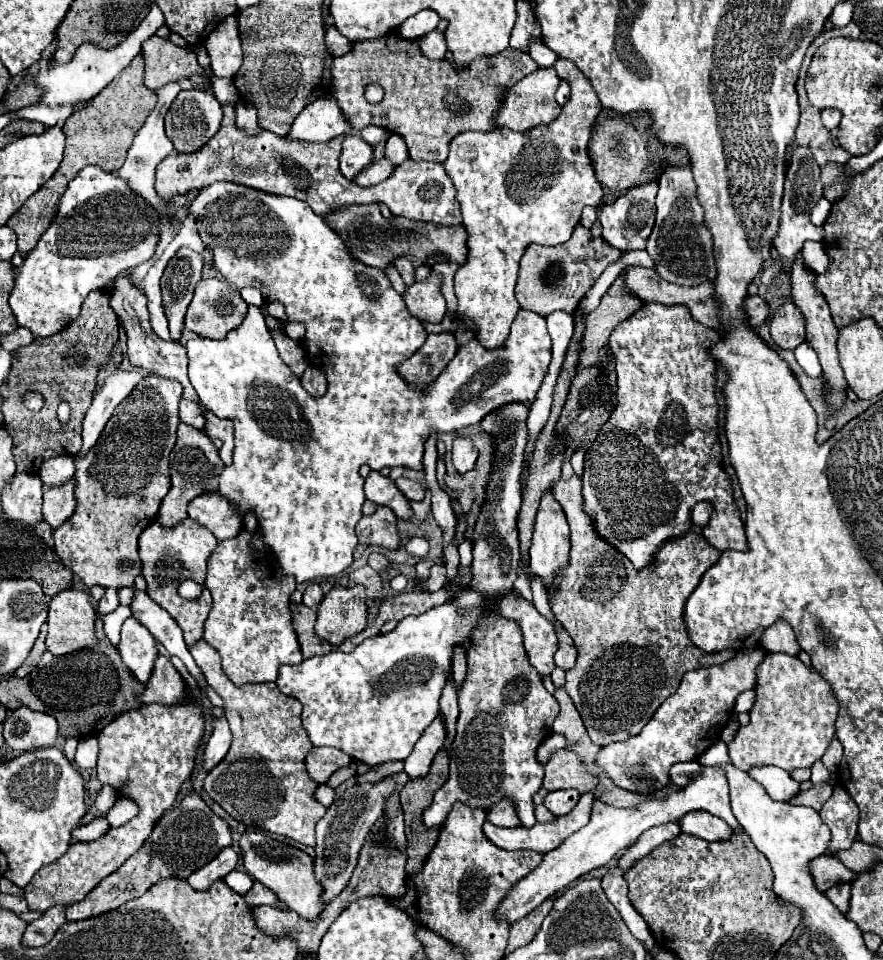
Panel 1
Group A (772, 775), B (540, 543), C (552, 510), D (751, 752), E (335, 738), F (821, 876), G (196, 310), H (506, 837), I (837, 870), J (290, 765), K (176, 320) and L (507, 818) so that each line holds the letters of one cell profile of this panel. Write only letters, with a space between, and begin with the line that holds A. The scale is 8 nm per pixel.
A
B C
D
E
F I
G
H
J
K
L

